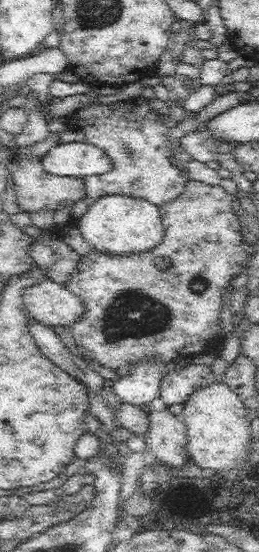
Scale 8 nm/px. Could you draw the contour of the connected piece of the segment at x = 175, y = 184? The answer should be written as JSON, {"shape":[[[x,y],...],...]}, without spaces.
{"shape":[[[134,97],[123,101],[113,102],[110,104],[84,105],[70,114],[72,120],[67,125],[69,129],[83,130],[86,133],[84,143],[92,144],[108,155],[112,163],[112,168],[101,175],[88,175],[83,177],[83,188],[85,194],[92,200],[99,199],[101,196],[108,194],[121,194],[122,196],[135,196],[143,198],[158,207],[163,204],[172,202],[178,195],[182,194],[188,184],[188,179],[183,176],[183,171],[172,165],[174,152],[170,145],[170,127],[162,118],[164,111],[158,111],[150,104],[150,99]]]}

